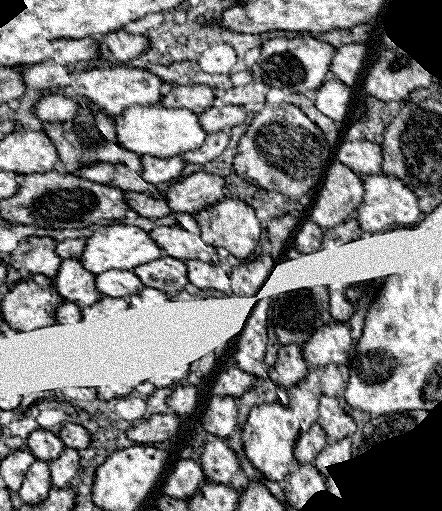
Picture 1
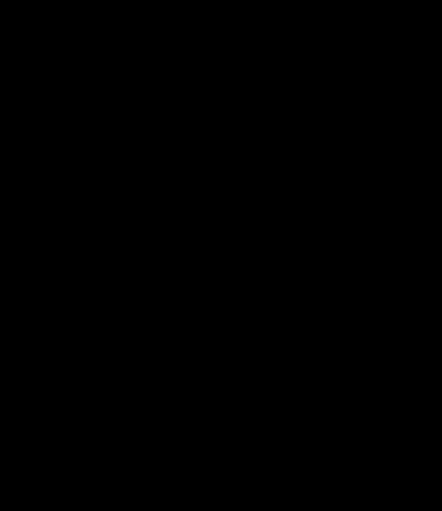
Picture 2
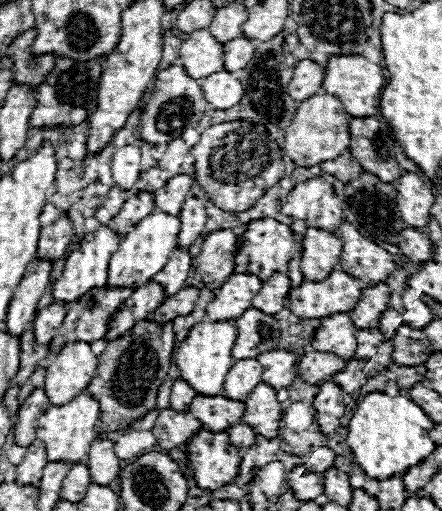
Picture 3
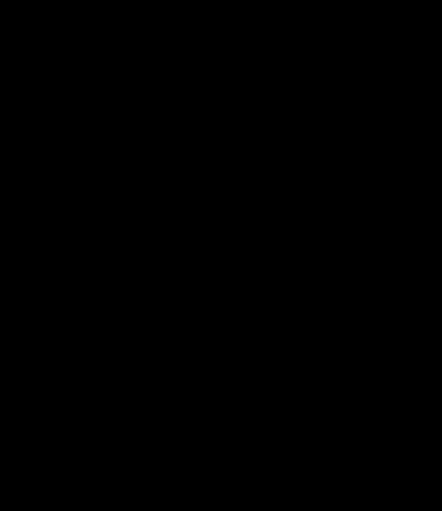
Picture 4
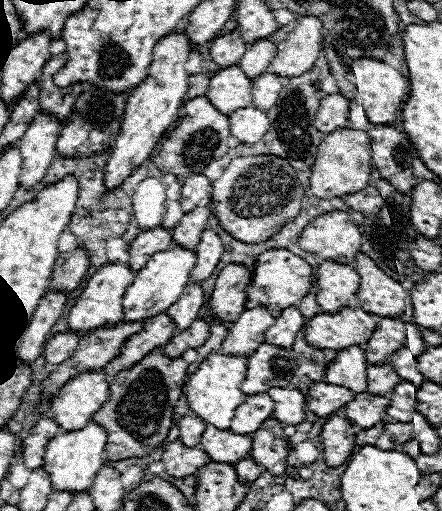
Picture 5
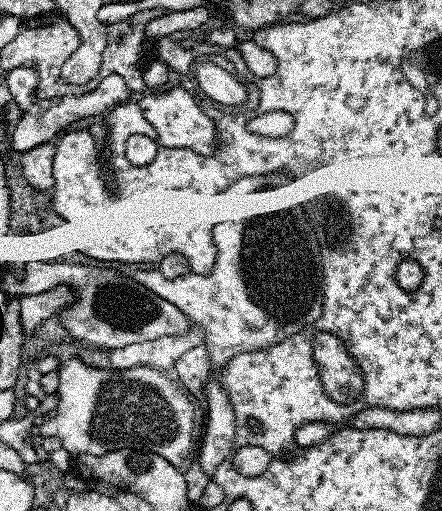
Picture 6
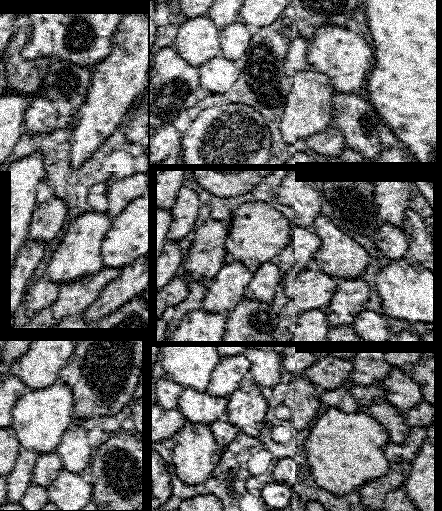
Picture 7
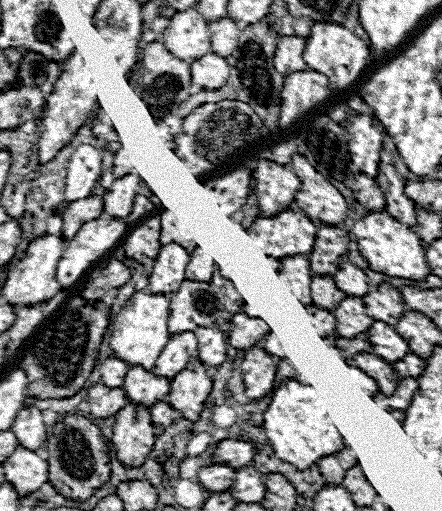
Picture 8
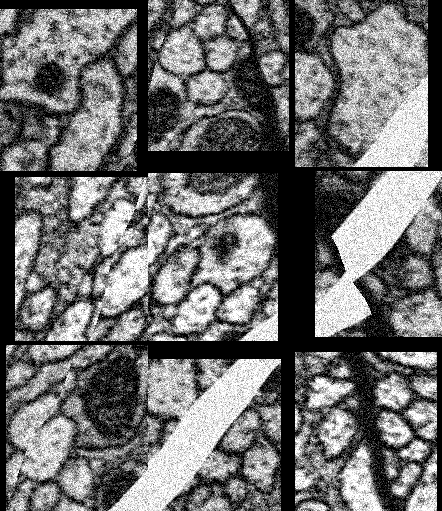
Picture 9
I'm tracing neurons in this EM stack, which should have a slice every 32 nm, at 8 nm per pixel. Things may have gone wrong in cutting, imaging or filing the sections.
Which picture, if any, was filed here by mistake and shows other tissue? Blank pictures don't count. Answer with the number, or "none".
6

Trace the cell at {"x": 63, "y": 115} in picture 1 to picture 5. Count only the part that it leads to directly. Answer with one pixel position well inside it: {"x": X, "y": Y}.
{"x": 58, "y": 351}

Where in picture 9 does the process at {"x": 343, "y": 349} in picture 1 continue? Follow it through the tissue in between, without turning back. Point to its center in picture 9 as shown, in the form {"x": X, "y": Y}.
{"x": 425, "y": 214}

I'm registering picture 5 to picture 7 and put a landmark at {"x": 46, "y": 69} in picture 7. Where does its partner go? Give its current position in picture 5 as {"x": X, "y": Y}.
{"x": 79, "y": 97}

